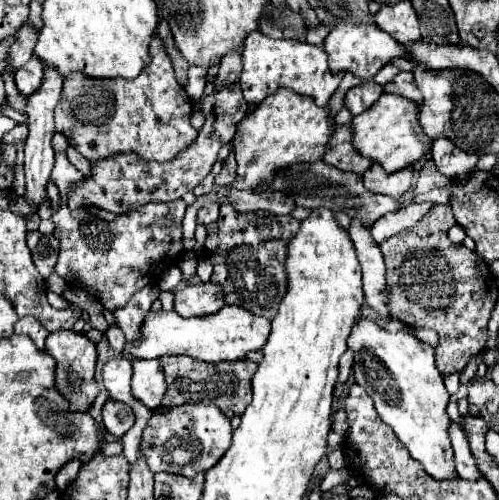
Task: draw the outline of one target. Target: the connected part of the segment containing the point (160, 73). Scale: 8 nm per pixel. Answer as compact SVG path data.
M160 37L152 39L150 57L152 61L134 81L120 77L90 79L82 73L64 77L62 97L54 111L56 131L62 133L90 163L126 151L134 151L150 161L170 161L196 139L198 131L190 125L194 105L184 87L176 81L172 61L166 55Z

